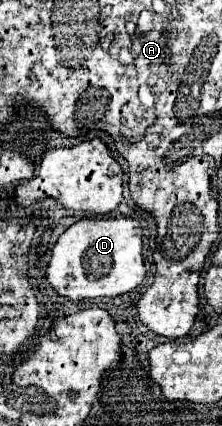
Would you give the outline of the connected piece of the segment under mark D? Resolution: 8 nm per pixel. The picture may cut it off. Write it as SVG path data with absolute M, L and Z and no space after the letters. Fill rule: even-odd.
M82 217L74 225L70 225L62 237L56 241L52 249L52 259L46 269L46 277L50 285L64 297L72 301L82 301L82 299L96 299L96 297L116 297L130 293L136 289L144 275L144 259L142 259L142 223L140 219L132 217Z

